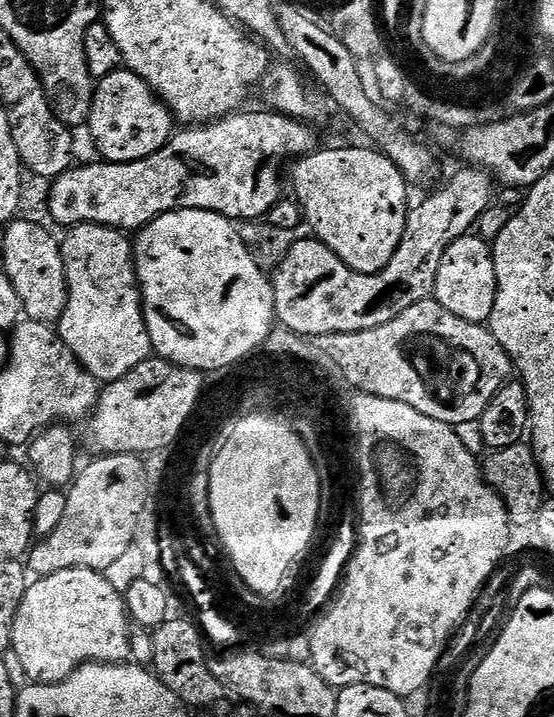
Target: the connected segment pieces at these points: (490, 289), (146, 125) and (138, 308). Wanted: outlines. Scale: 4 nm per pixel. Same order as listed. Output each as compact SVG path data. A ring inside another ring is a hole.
M467 234L449 245L438 266L434 299L450 314L458 314L458 318L466 318L471 324L487 325L491 321L496 301L496 271L489 241Z
M111 72L95 85L92 109L86 125L100 151L99 159L110 164L134 162L162 150L174 135L174 117L156 91L134 72Z
M77 224L67 229L60 253L64 259L68 283L66 310L58 322L62 342L97 382L111 382L130 374L134 366L153 355L152 339L144 317L144 299L140 296L140 283L136 280L133 241L119 228L107 228L101 224Z

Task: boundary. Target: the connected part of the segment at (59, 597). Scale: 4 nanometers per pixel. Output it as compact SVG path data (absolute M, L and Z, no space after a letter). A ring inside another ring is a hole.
M70 568L66 570L58 570L57 573L52 573L49 576L41 576L33 579L28 585L26 594L22 598L22 606L18 606L18 614L14 618L14 630L12 631L12 647L10 649L11 655L16 655L16 660L20 663L20 668L29 676L29 681L32 684L57 684L66 679L69 674L75 672L76 669L81 668L84 664L91 664L93 662L98 664L118 664L127 661L132 655L132 647L130 646L130 638L128 637L130 631L130 617L123 595L114 587L110 586L110 582L104 577L103 572L95 572L89 568Z

